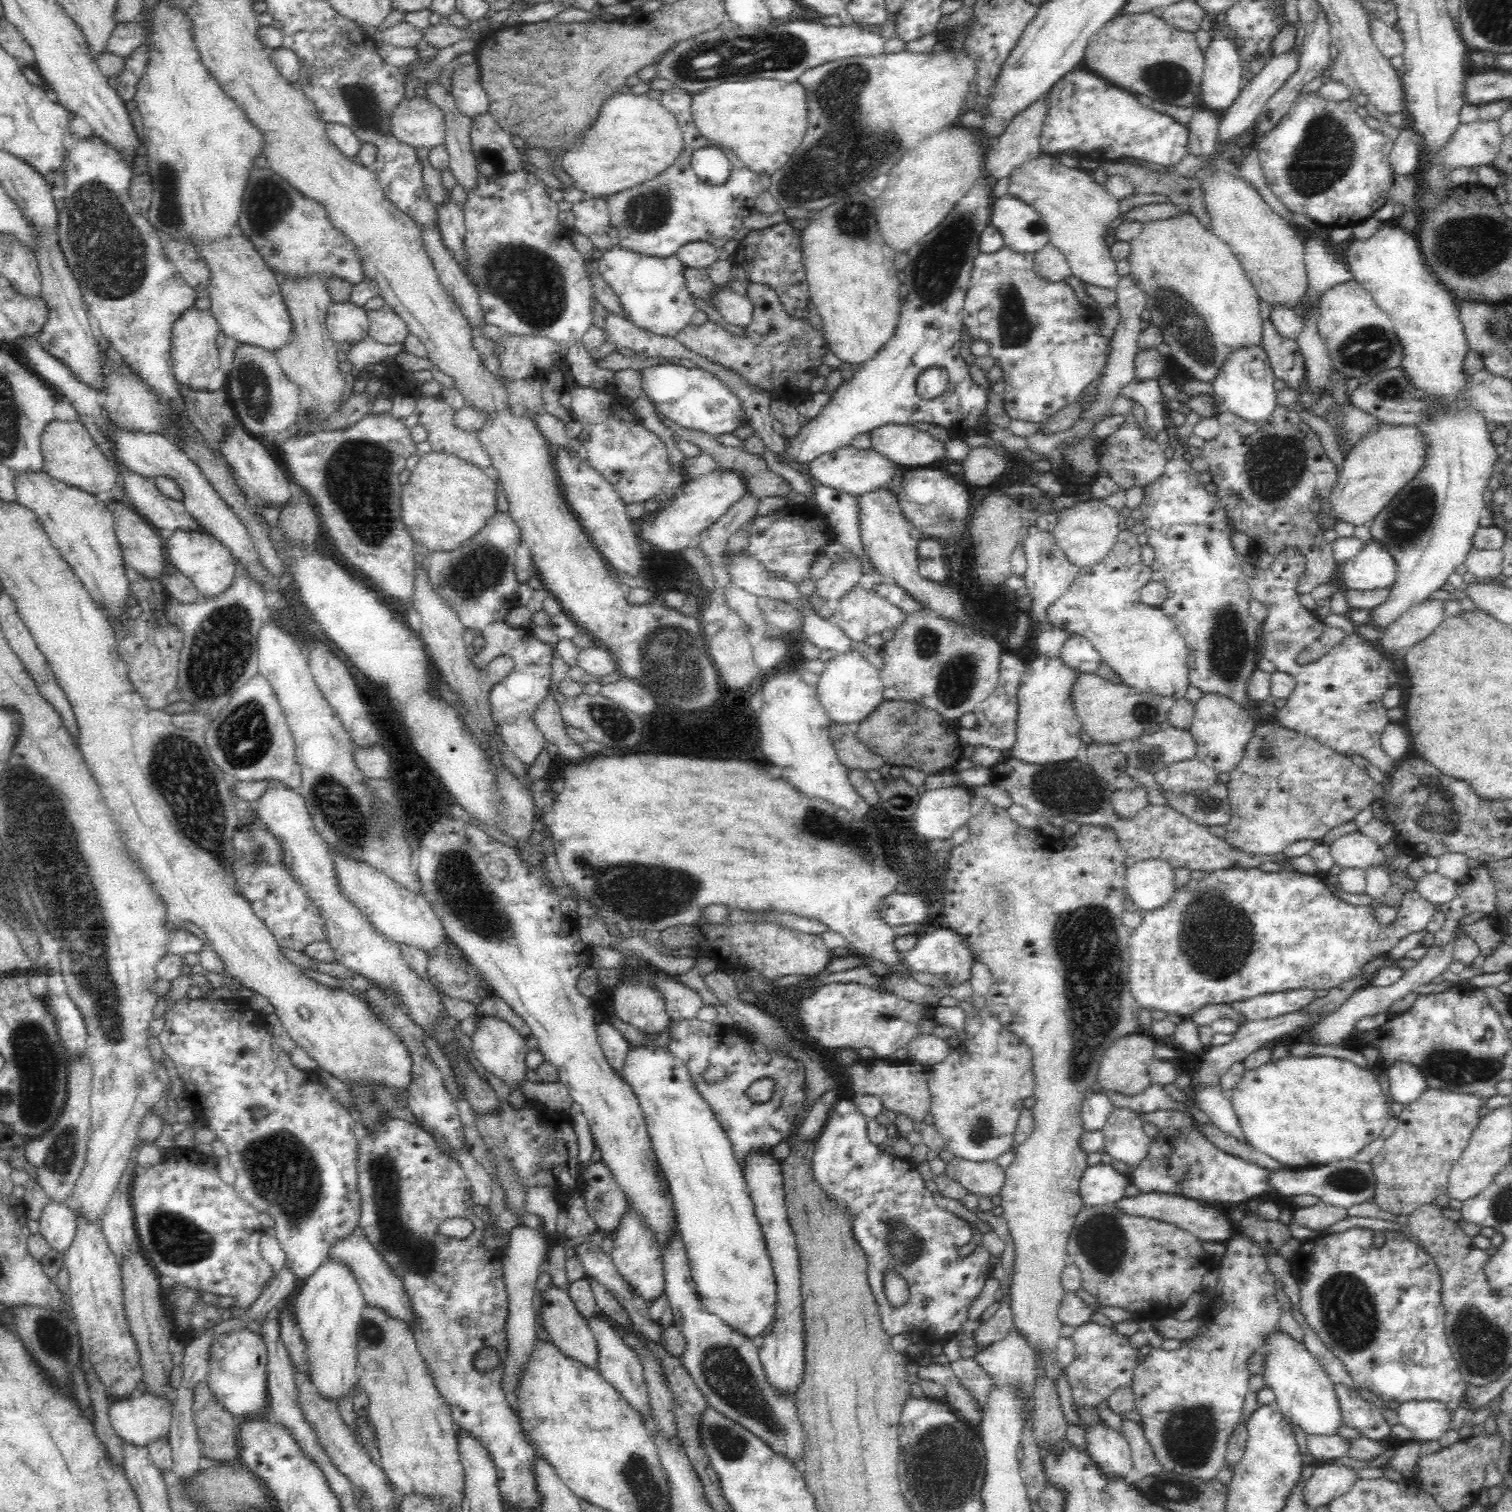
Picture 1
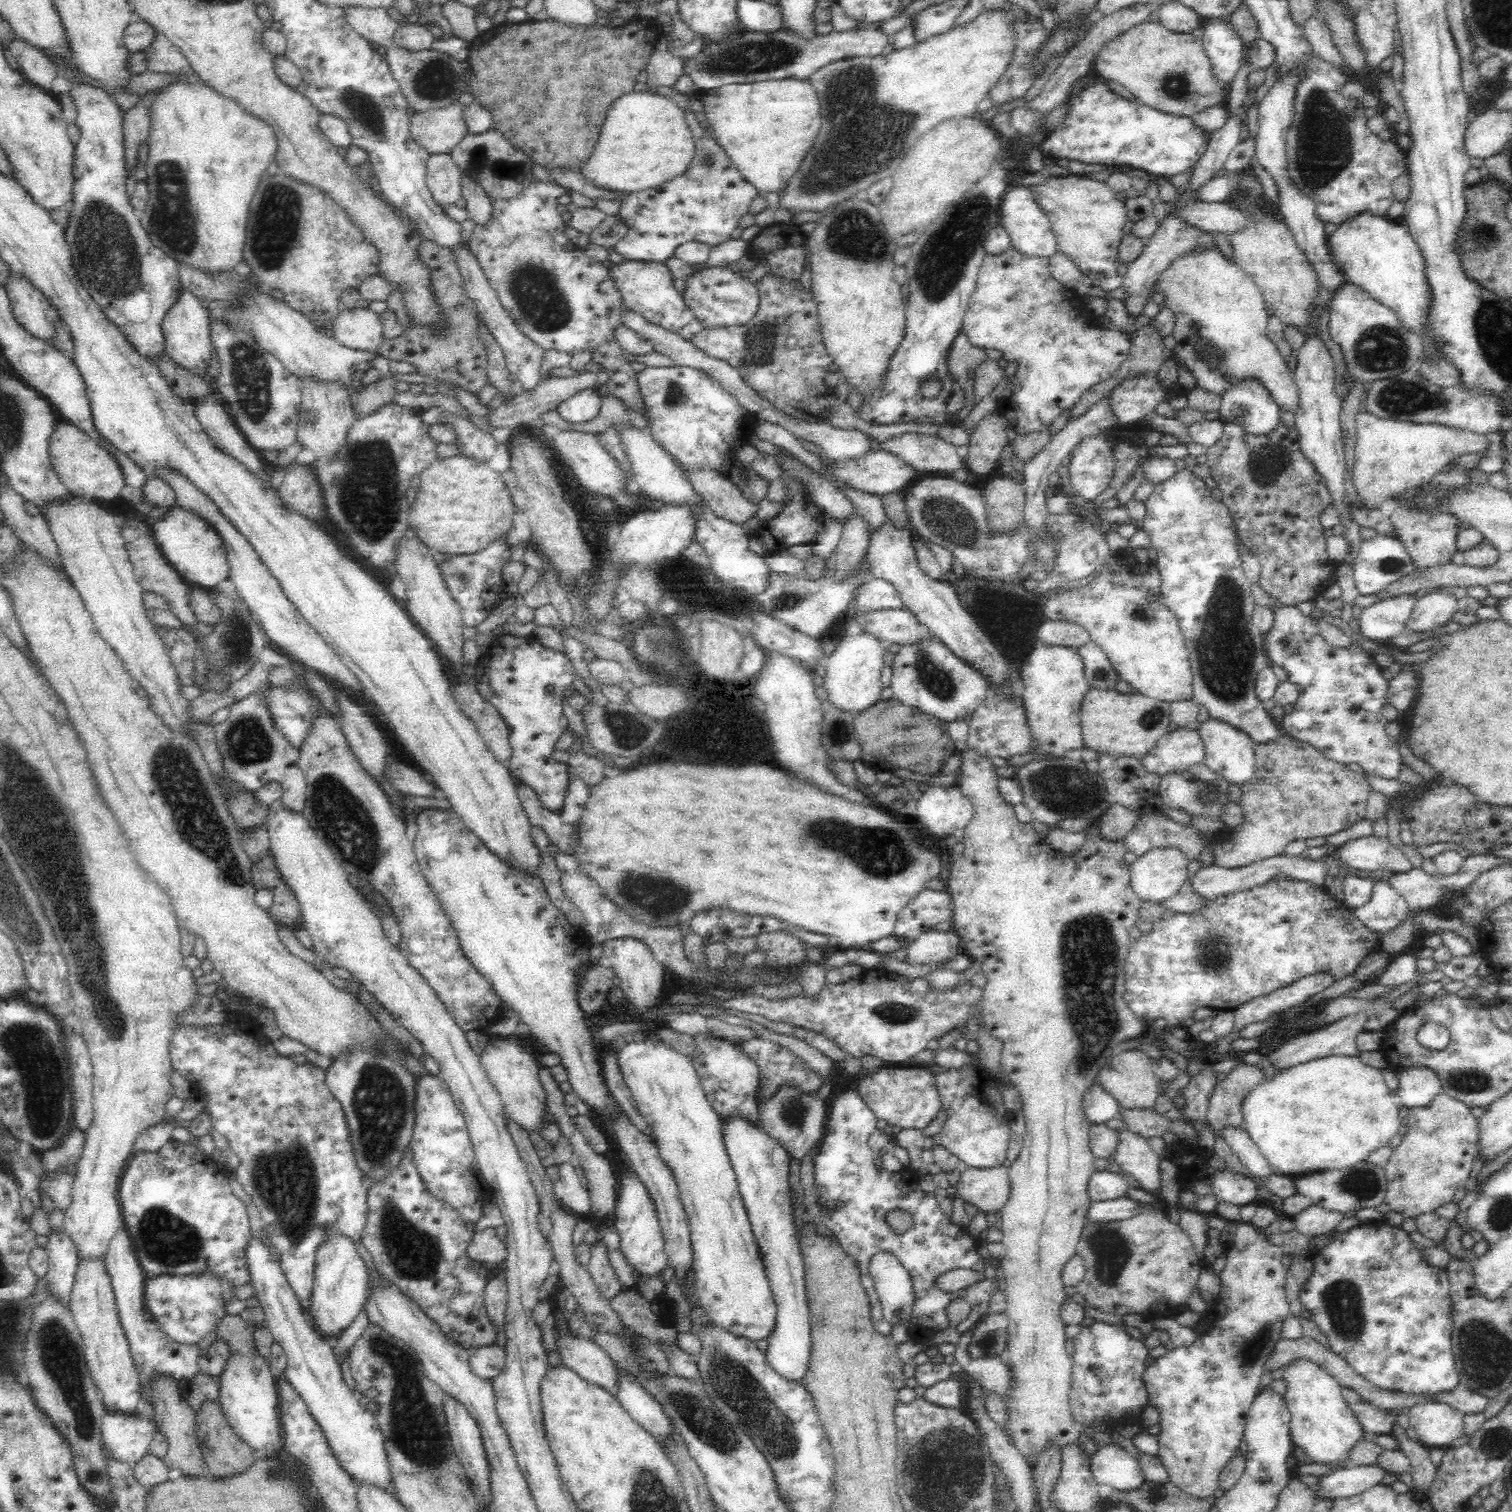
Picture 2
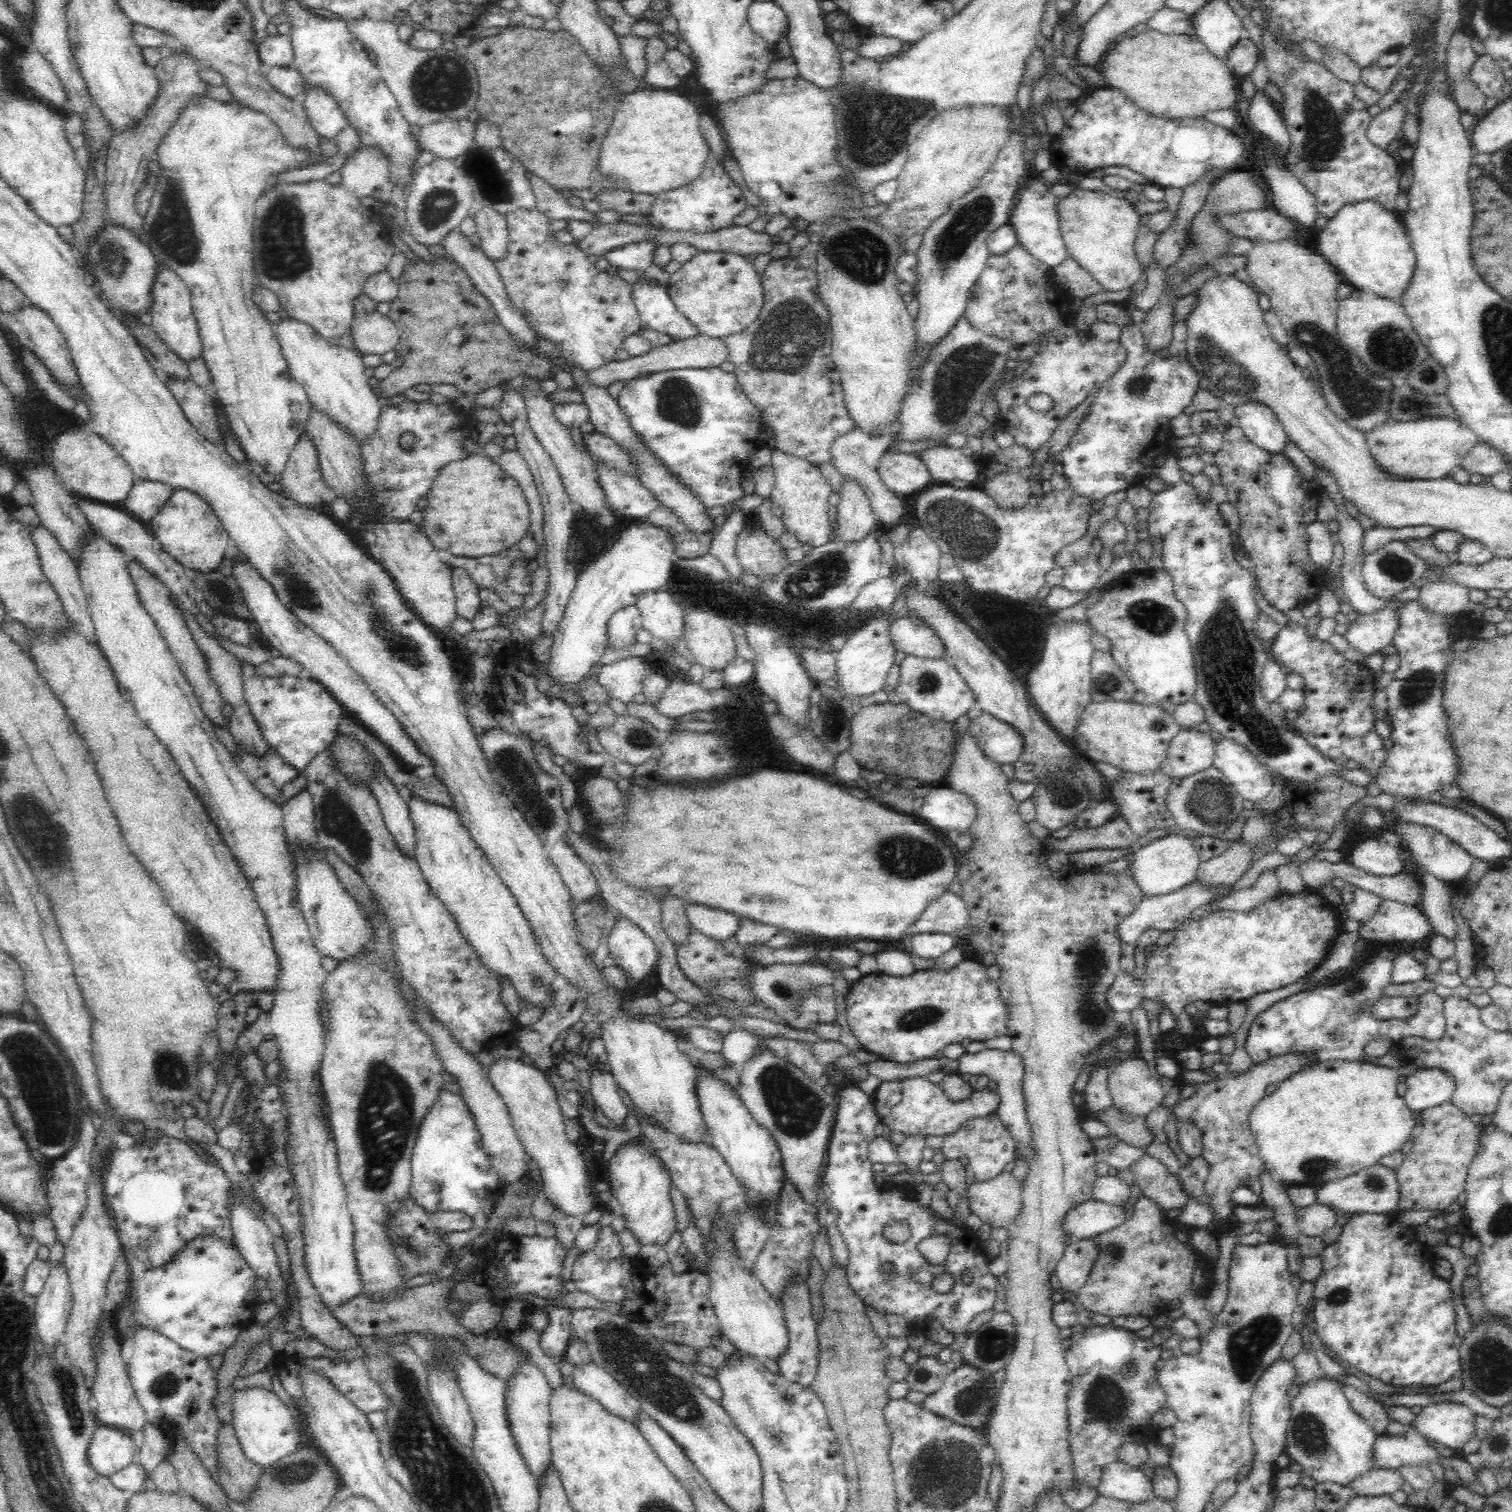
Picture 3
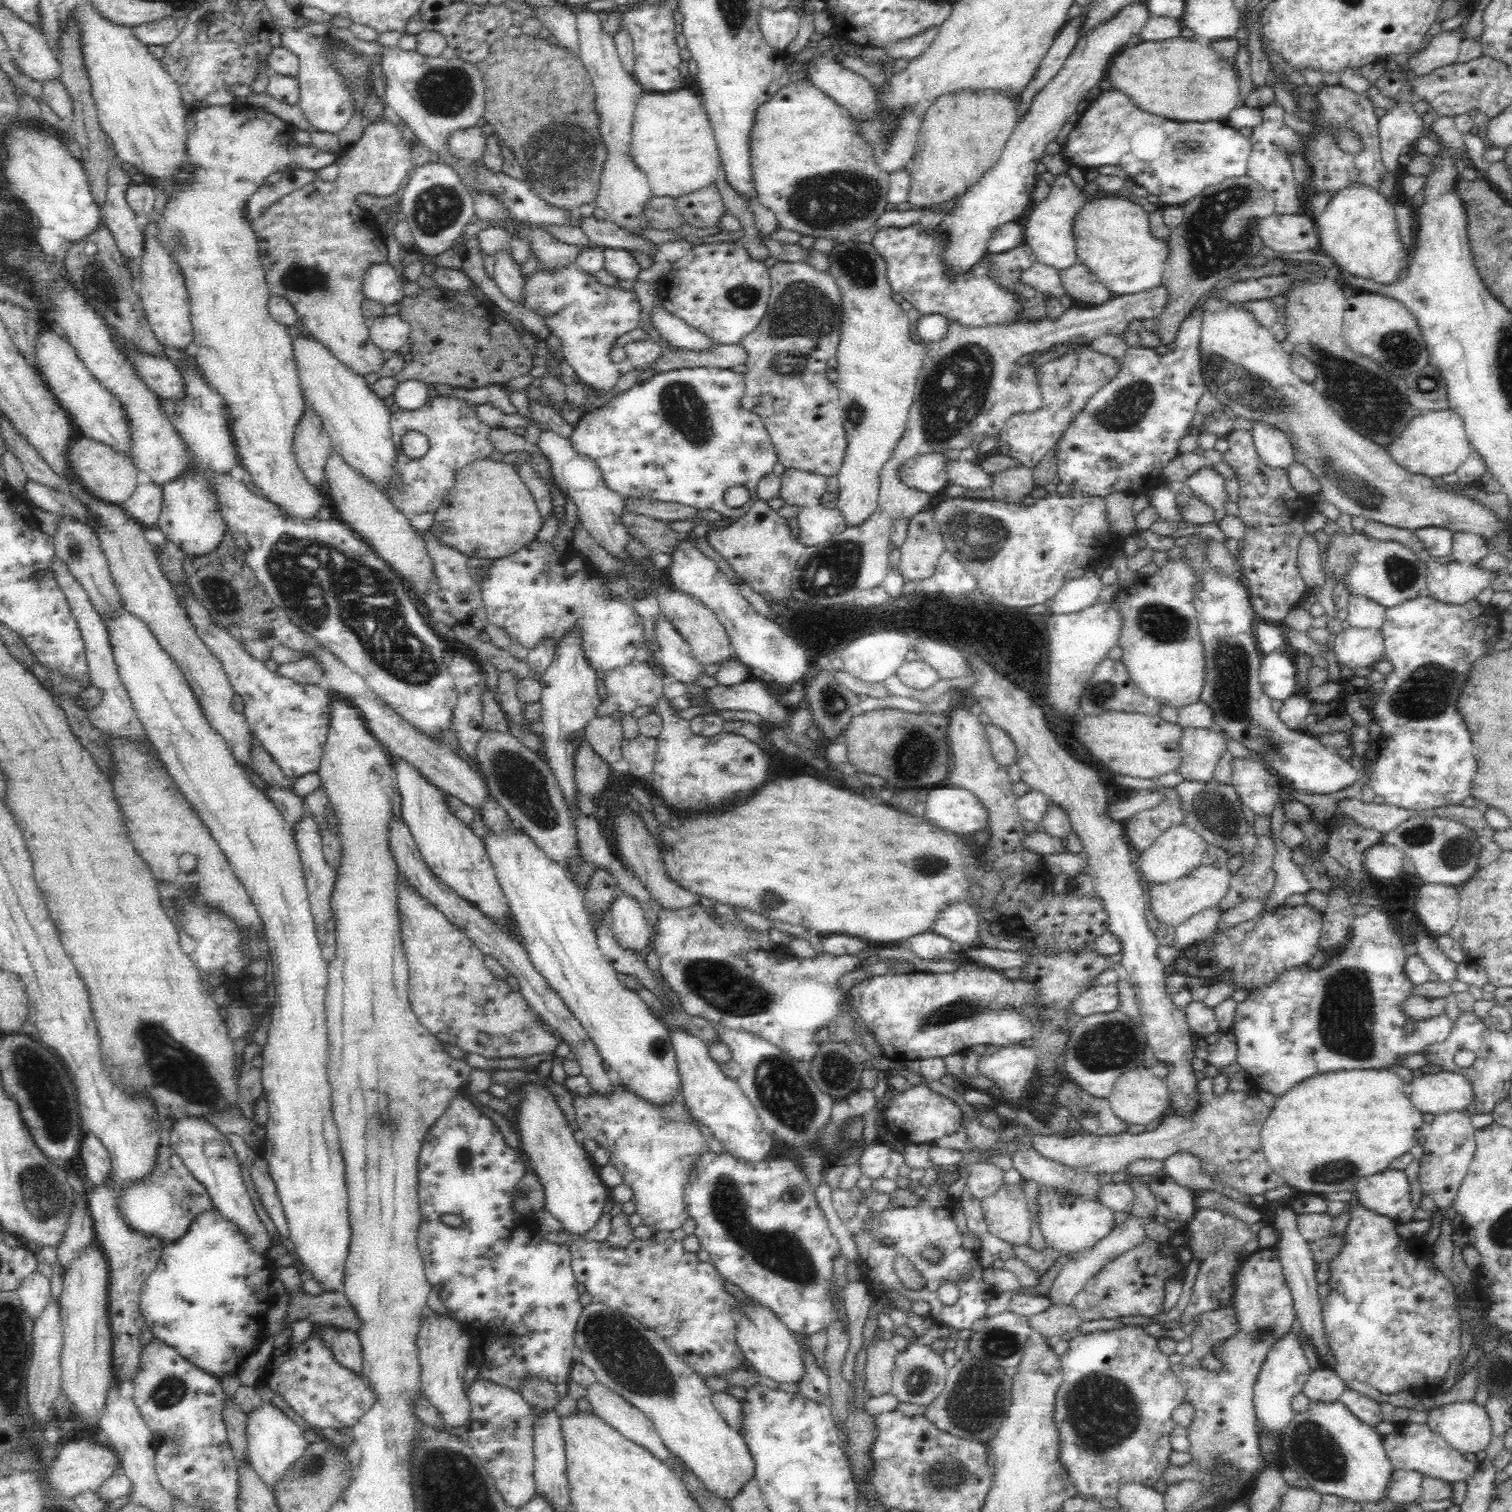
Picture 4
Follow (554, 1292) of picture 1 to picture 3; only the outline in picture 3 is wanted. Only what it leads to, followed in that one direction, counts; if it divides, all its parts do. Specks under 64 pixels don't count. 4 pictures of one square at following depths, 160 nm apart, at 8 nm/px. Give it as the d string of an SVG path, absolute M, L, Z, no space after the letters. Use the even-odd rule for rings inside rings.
M582 1363L578 1364L574 1368L574 1372L572 1372L573 1380L574 1380L574 1386L576 1386L578 1389L583 1391L584 1394L587 1394L588 1397L591 1399L595 1399L604 1407L604 1410L607 1410L611 1412L613 1415L618 1415L621 1419L627 1419L628 1422L631 1422L632 1425L636 1425L637 1428L640 1428L637 1426L637 1418L641 1415L641 1406L640 1403L635 1399L632 1398L628 1393L627 1390L624 1389L620 1383L618 1383L606 1370L604 1370L603 1367L600 1367L599 1364L596 1363Z

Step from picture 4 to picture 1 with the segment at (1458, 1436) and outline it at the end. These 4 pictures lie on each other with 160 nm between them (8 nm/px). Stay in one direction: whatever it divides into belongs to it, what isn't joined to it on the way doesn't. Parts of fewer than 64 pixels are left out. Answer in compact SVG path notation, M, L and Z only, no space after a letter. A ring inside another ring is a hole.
M1433 1400L1406 1401L1400 1403L1396 1408L1398 1422L1405 1426L1412 1435L1411 1438L1418 1438L1424 1442L1441 1439L1449 1430L1449 1420L1451 1413L1447 1412L1446 1405Z

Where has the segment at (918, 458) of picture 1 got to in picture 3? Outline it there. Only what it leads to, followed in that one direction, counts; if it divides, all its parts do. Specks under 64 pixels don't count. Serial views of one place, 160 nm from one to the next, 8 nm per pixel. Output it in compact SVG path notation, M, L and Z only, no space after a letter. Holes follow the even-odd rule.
M941 443L928 448L919 454L919 457L928 468L932 479L939 484L951 484L953 480L961 480L968 485L977 482L980 470L973 459L962 453L962 449Z

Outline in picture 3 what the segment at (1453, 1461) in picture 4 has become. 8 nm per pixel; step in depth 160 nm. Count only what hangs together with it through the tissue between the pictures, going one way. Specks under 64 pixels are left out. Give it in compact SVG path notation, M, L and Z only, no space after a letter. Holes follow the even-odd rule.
M1408 1426L1403 1436L1378 1435L1373 1449L1373 1461L1375 1466L1385 1469L1397 1469L1402 1465L1424 1465L1431 1466L1436 1463L1442 1466L1441 1458L1434 1442L1426 1439L1416 1426Z

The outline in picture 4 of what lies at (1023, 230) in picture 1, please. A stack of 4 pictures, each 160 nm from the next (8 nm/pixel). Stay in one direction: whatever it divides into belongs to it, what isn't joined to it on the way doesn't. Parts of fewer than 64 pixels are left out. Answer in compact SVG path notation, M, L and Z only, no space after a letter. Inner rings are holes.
M1060 174L1055 178L1048 196L1042 202L1036 202L1036 206L1030 204L1031 209L1028 208L1023 216L1018 218L1018 222L1024 229L1024 244L1032 250L1037 261L1064 270L1079 262L1073 237L1073 222L1090 198L1083 189L1076 187L1070 175Z

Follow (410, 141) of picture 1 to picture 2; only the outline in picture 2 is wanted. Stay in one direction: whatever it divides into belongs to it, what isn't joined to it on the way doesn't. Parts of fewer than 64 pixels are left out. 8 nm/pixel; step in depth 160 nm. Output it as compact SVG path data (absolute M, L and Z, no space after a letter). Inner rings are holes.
M459 101L443 107L416 110L408 117L412 141L429 154L450 153L468 134Z

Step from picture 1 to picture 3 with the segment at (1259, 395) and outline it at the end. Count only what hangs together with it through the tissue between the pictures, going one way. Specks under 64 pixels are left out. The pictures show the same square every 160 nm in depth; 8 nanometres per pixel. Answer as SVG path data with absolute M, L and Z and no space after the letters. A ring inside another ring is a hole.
M1246 402L1234 407L1235 424L1240 426L1248 440L1270 454L1283 454L1287 434L1276 414L1263 403Z

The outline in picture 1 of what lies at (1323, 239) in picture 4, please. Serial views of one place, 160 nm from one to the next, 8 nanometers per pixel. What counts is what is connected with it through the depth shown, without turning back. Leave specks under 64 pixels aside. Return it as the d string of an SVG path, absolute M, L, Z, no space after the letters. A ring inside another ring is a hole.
M1394 220L1391 222L1379 223L1378 232L1376 232L1372 238L1368 238L1368 240L1352 240L1343 256L1350 261L1348 269L1350 269L1350 272L1354 275L1354 280L1359 282L1364 289L1372 294L1376 304L1392 319L1395 334L1398 336L1400 345L1402 346L1402 362L1400 362L1399 368L1402 370L1402 373L1406 375L1408 383L1411 383L1412 386L1414 386L1414 389L1417 389L1424 394L1424 402L1428 402L1428 410L1424 411L1424 416L1422 416L1420 422L1415 425L1415 429L1421 436L1423 442L1423 450L1425 450L1422 466L1420 470L1416 472L1416 476L1404 486L1403 490L1400 490L1400 492L1398 492L1398 494L1396 494L1396 496L1392 498L1392 500L1390 500L1390 502L1369 522L1371 540L1376 544L1383 546L1390 553L1390 556L1395 560L1395 573L1397 576L1396 582L1394 582L1394 585L1390 588L1389 597L1386 602L1383 602L1380 606L1376 606L1374 609L1370 609L1370 617L1372 617L1370 625L1380 630L1386 626L1390 626L1396 618L1400 618L1400 614L1404 614L1411 606L1428 599L1432 592L1440 589L1443 584L1447 582L1448 576L1455 572L1456 567L1460 566L1460 564L1465 561L1467 554L1473 549L1472 540L1474 540L1477 530L1481 527L1478 520L1486 515L1484 490L1486 490L1494 480L1495 464L1499 456L1498 450L1496 450L1497 444L1492 441L1490 430L1486 429L1488 428L1488 426L1486 426L1488 421L1485 418L1485 415L1474 406L1449 406L1450 402L1456 401L1460 398L1461 394L1469 390L1472 375L1465 372L1465 358L1471 349L1466 331L1464 331L1462 319L1460 319L1460 309L1458 309L1456 298L1446 286L1437 279L1435 273L1430 270L1423 260L1416 235L1404 232L1397 226L1397 223Z

